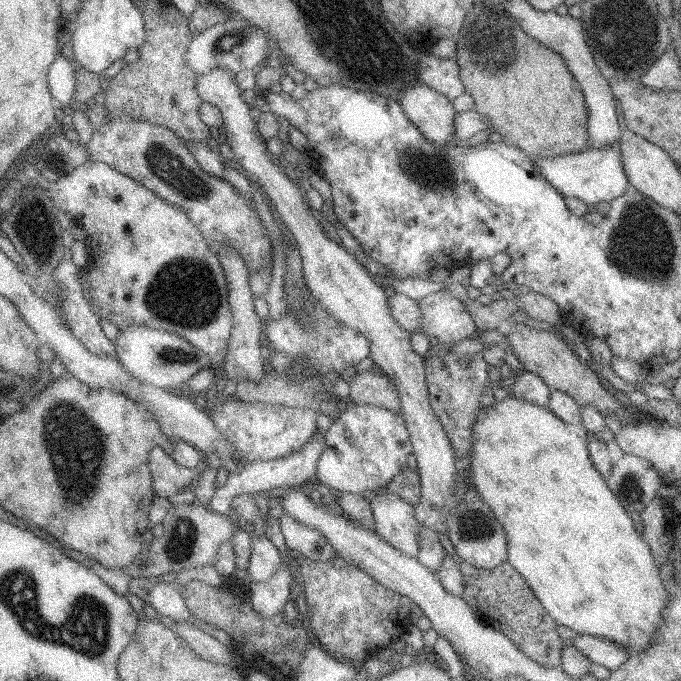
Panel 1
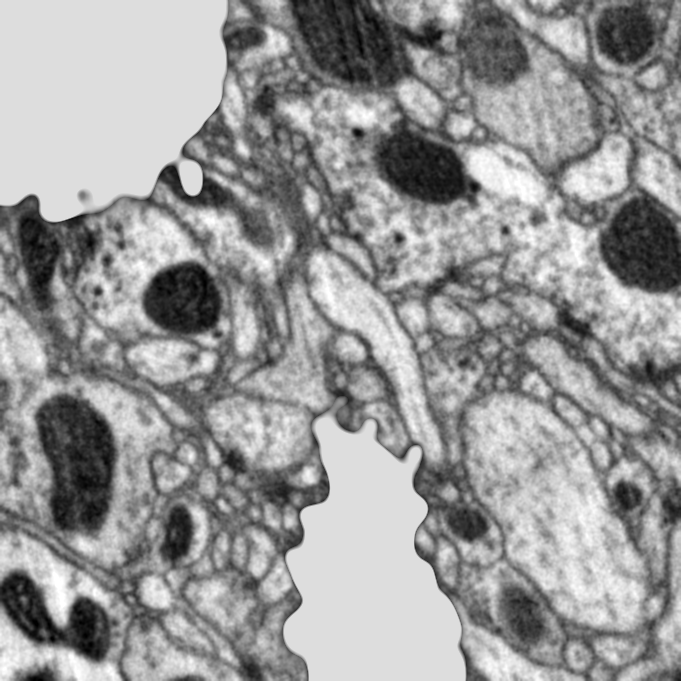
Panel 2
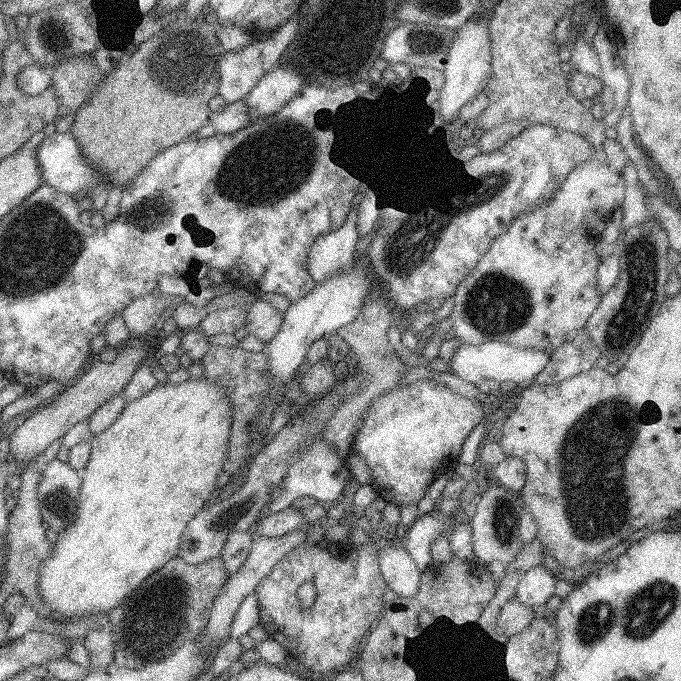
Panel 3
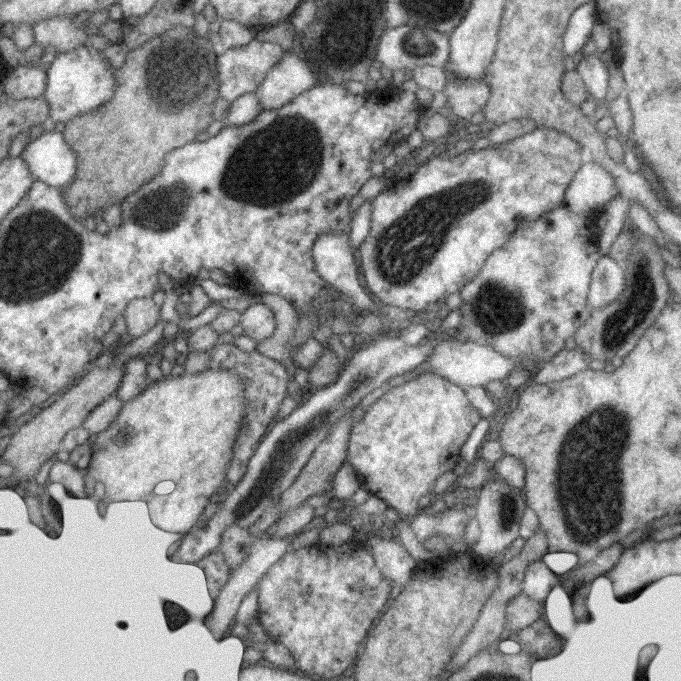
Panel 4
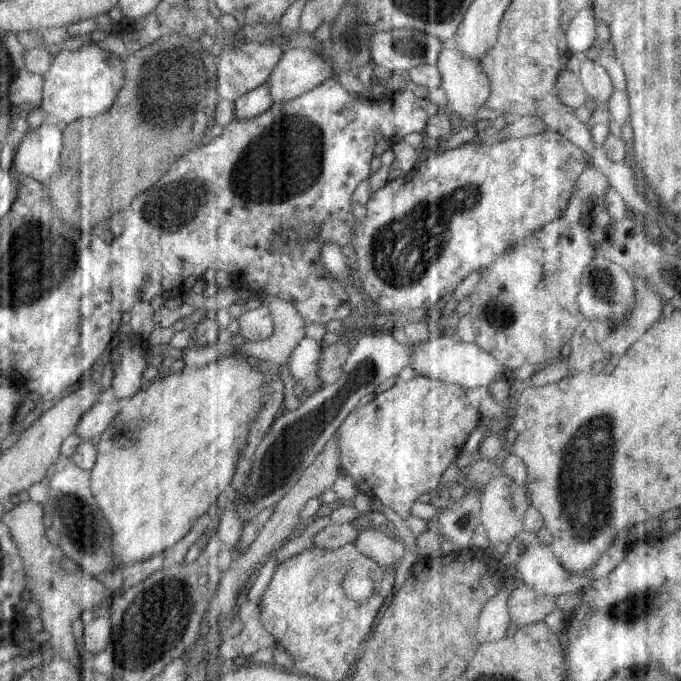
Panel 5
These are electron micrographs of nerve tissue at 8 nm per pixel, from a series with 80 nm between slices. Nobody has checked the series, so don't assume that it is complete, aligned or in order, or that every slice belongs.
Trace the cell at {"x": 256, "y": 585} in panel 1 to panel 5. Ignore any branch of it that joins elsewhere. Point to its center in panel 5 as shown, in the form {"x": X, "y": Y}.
{"x": 389, "y": 554}

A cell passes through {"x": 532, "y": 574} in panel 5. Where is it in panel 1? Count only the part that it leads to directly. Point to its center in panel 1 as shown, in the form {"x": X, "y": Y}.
{"x": 163, "y": 598}

